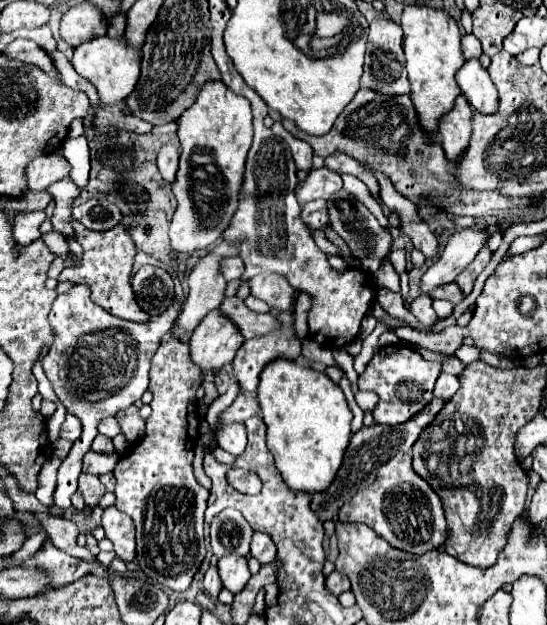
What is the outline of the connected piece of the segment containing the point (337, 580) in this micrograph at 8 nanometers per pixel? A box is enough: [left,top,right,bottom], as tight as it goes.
[326,572,351,596]

